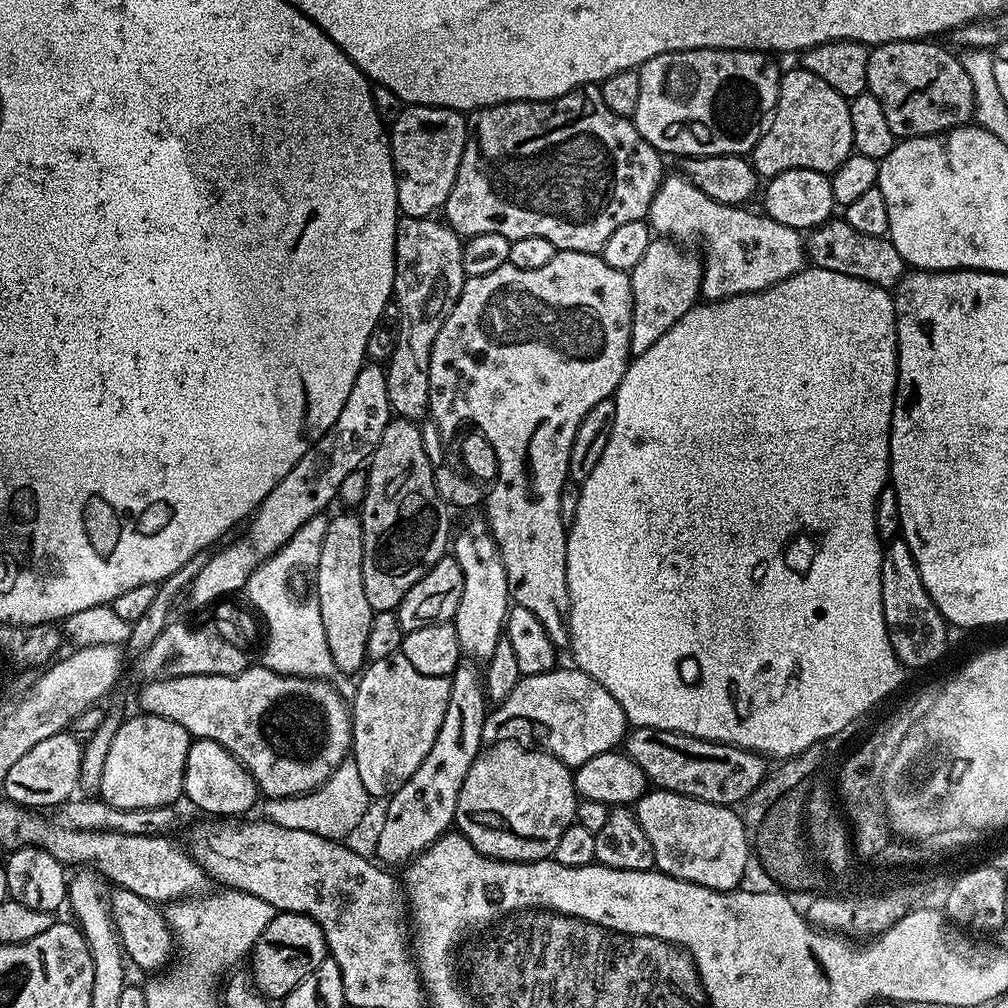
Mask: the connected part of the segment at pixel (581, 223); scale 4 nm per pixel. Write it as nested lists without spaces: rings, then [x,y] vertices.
[[[506,100],[503,104],[490,104],[487,108],[479,109],[476,117],[471,117],[468,140],[464,143],[462,158],[458,162],[458,170],[454,178],[454,186],[446,198],[442,209],[446,224],[457,236],[467,238],[478,234],[502,234],[508,237],[509,241],[521,240],[527,236],[546,238],[557,250],[569,252],[592,252],[603,249],[606,238],[627,220],[638,220],[647,217],[648,206],[652,201],[652,195],[658,187],[657,177],[648,174],[647,166],[650,162],[650,154],[654,149],[647,140],[633,138],[627,140],[620,133],[621,117],[615,112],[599,110],[600,112],[583,112],[576,104],[568,104],[564,112],[552,113],[553,105],[547,100]]]

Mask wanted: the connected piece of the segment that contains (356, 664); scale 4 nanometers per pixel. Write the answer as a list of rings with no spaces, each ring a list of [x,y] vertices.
[[[359,515],[332,516],[328,529],[322,538],[318,554],[316,573],[316,598],[314,604],[321,614],[322,630],[325,631],[325,645],[328,647],[331,667],[340,672],[359,673],[365,667],[366,638],[370,634],[373,611],[366,602],[362,586],[362,544],[360,542]]]

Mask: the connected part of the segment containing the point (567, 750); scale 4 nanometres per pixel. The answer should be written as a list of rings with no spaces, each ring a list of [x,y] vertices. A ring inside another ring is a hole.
[[[554,668],[550,672],[541,672],[538,675],[523,675],[517,680],[507,697],[495,707],[497,710],[493,718],[491,715],[490,720],[491,723],[493,720],[496,724],[502,724],[514,718],[536,722],[546,734],[542,744],[543,749],[559,758],[568,767],[577,768],[597,754],[609,752],[617,747],[625,730],[628,730],[628,723],[620,704],[596,679],[590,678],[580,669],[568,668],[564,670]]]

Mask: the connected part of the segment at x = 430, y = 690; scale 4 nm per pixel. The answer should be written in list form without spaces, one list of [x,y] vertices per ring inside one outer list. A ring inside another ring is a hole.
[[[393,654],[381,660],[371,661],[359,673],[360,685],[356,688],[356,697],[350,700],[352,718],[352,747],[350,760],[356,763],[354,776],[371,797],[383,796],[395,792],[414,774],[442,726],[443,716],[447,712],[451,694],[451,682],[446,676],[427,676],[414,666],[402,654]]]

